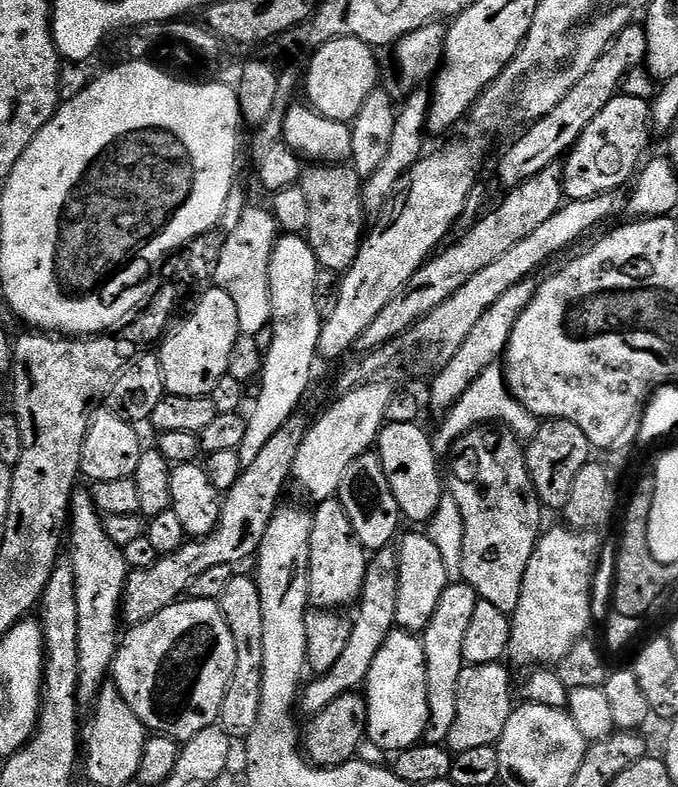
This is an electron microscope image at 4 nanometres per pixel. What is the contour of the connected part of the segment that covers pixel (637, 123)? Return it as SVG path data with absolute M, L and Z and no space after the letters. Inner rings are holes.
M618 94L610 102L606 102L606 106L602 106L602 110L595 115L594 122L590 122L590 126L582 130L582 136L563 157L565 197L568 200L594 198L607 192L615 193L616 188L622 187L624 183L627 185L637 175L645 159L651 119L649 101L642 98Z

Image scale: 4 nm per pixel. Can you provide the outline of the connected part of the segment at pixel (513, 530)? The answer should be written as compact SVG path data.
M481 426L472 428L465 436L461 436L452 446L450 459L452 459L452 473L447 473L446 488L450 491L451 500L456 503L458 510L462 514L462 522L464 523L464 537L462 538L462 580L463 583L471 586L476 591L477 597L486 602L490 602L494 606L498 606L498 610L511 614L518 606L518 598L522 594L522 578L526 574L526 566L530 562L530 554L534 554L534 546L536 541L542 535L542 527L540 528L540 512L542 513L542 505L540 499L536 497L536 491L532 485L532 479L528 473L528 463L524 461L525 449L522 447L521 441L513 434L509 428L503 426Z

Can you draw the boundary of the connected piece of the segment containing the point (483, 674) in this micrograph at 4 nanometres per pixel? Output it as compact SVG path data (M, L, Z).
M503 663L469 664L462 670L458 678L458 712L454 714L454 726L450 726L446 741L453 753L499 744L514 707L514 684L512 688L512 680L504 667Z

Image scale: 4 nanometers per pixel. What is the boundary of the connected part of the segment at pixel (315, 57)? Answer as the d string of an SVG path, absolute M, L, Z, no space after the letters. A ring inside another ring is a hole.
M336 36L321 48L311 53L312 61L308 64L308 73L302 76L302 92L306 94L307 103L319 116L328 120L351 122L355 120L362 102L374 91L376 84L376 56L372 45L358 38Z

